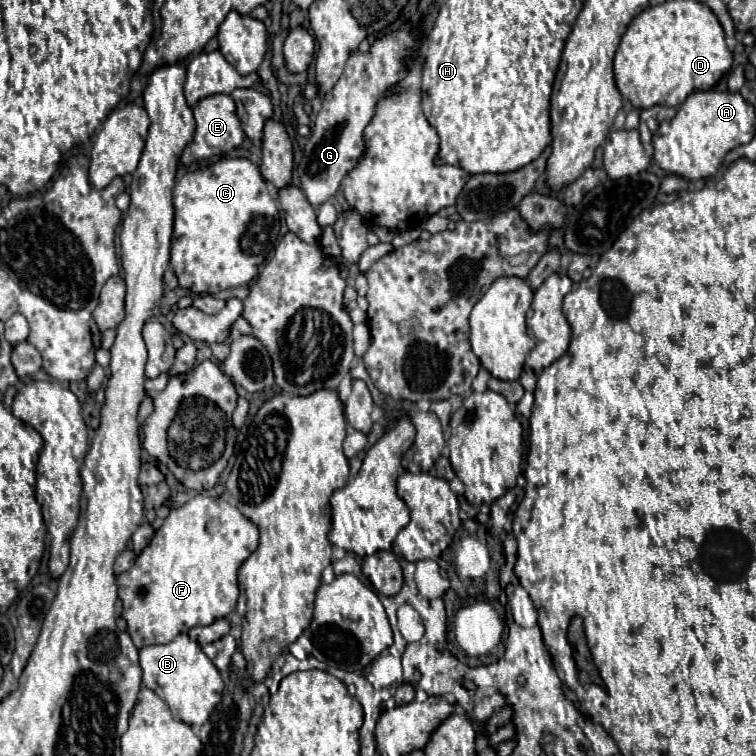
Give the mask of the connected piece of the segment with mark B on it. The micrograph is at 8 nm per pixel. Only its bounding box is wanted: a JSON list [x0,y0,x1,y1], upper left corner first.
[140,634,224,726]

